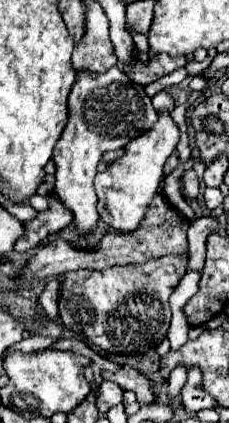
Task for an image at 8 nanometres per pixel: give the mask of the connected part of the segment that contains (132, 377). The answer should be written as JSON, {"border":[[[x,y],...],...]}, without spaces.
{"border":[[[121,367],[119,371],[115,373],[105,373],[101,371],[101,377],[103,379],[111,379],[111,381],[117,381],[121,385],[121,389],[131,389],[137,393],[137,401],[139,403],[149,403],[153,401],[153,389],[151,389],[151,383],[147,377],[139,375],[137,371],[133,371],[131,367]]]}

